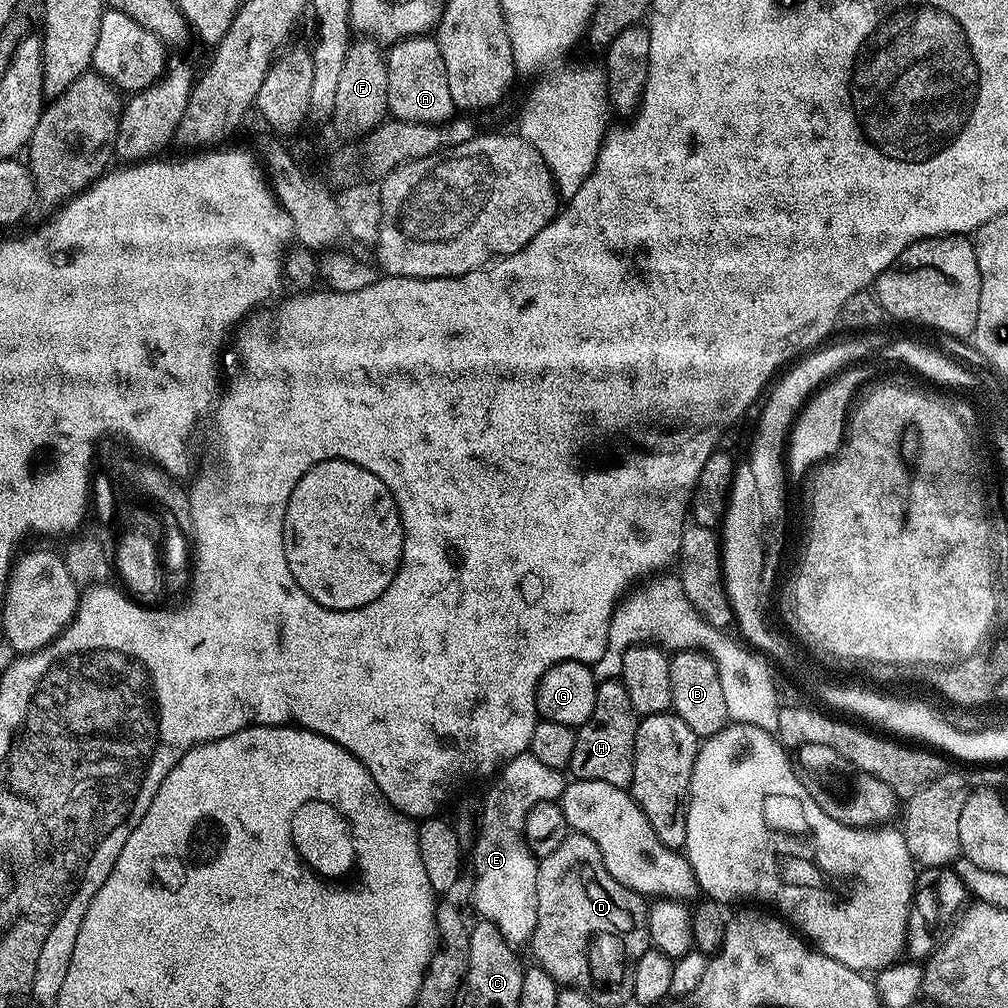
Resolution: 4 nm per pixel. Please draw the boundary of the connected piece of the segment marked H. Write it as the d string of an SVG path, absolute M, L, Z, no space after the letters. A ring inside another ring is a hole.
M619 678L601 680L596 686L594 710L585 724L576 729L574 758L568 768L577 780L610 782L610 786L631 789L634 778L634 738L638 717L634 706L630 706L630 694Z

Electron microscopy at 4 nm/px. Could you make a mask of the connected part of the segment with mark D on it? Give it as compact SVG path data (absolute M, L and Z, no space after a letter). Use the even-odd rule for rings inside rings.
M572 832L564 839L562 846L554 850L554 854L546 854L539 861L538 918L530 941L530 949L532 948L533 954L536 955L535 963L546 969L557 982L581 988L587 975L584 944L587 944L588 936L592 936L592 932L620 932L620 936L628 932L628 936L632 936L632 924L636 924L636 928L648 928L648 904L645 897L622 886L622 882L610 878L610 870L606 870L598 854L598 846L594 846L590 838ZM625 910L634 913L636 920L628 920L628 924L624 924Z

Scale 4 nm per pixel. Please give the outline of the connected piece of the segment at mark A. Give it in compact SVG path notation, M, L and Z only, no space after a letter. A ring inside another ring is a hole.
M431 35L407 36L404 40L395 41L387 49L386 59L388 112L395 119L441 124L453 118L457 106L450 98L450 78L446 78L446 62L442 62L442 50Z

